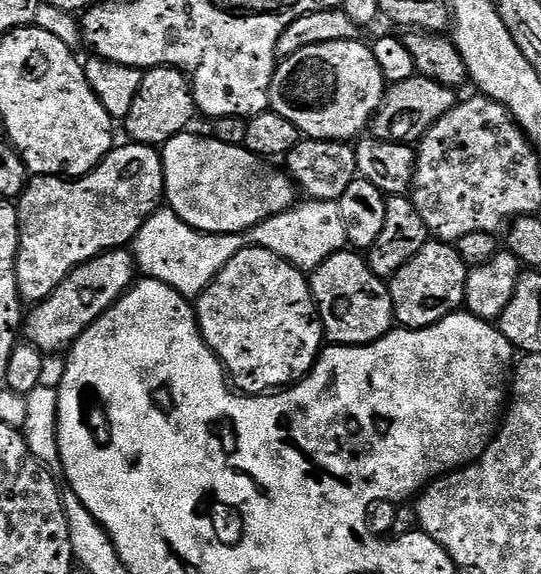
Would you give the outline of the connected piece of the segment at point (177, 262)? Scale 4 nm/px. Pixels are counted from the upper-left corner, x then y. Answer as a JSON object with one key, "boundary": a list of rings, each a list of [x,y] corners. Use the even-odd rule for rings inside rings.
{"boundary":[[[310,199],[307,204],[298,203],[289,209],[288,212],[271,217],[261,224],[257,224],[248,232],[228,232],[220,236],[214,232],[200,232],[187,222],[179,219],[175,213],[168,210],[158,210],[151,218],[147,218],[145,225],[137,231],[133,237],[131,251],[136,271],[142,277],[150,280],[158,280],[167,286],[171,286],[179,295],[186,298],[196,298],[207,290],[207,286],[222,270],[239,254],[239,250],[244,248],[266,248],[271,250],[276,256],[281,256],[295,267],[302,270],[312,270],[318,268],[327,258],[331,258],[336,252],[342,251],[346,247],[345,227],[343,226],[343,214],[340,203],[336,200],[321,201]]]}

